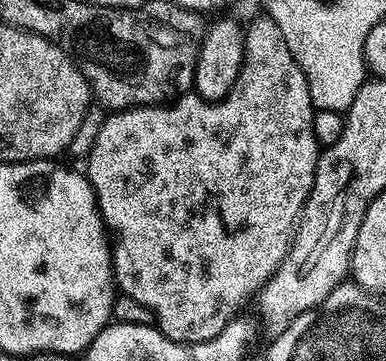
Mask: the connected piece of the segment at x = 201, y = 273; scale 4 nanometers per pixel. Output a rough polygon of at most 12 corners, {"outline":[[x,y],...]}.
{"outline":[[267,17],[227,95],[86,156],[119,294],[208,343],[288,256],[310,89]]}

